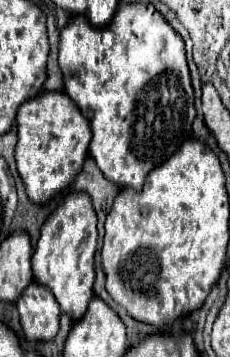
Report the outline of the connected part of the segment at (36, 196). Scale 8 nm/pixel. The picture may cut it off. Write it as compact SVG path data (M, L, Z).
M42 92L36 98L24 102L16 116L18 144L16 144L16 164L18 174L26 186L28 198L32 202L44 204L54 194L70 188L78 176L90 144L90 124L70 102L66 92Z

